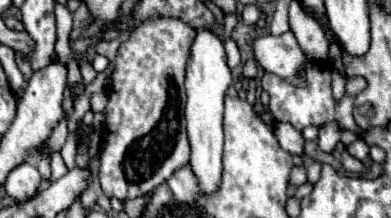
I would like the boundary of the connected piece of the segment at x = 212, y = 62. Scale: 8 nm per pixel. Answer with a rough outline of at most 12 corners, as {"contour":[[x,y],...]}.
{"contour":[[217,29],[195,31],[187,59],[191,169],[217,191],[223,99],[231,85]]}

